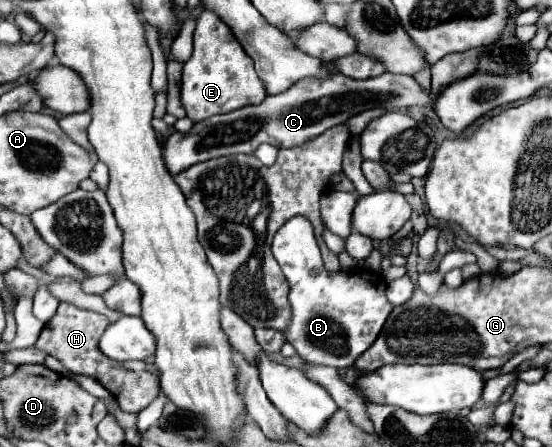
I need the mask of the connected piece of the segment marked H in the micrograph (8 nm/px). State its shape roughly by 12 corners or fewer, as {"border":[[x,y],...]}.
{"border":[[62,301],[36,347],[92,375],[124,413],[160,393],[158,369],[112,361],[98,347],[104,317]]}

